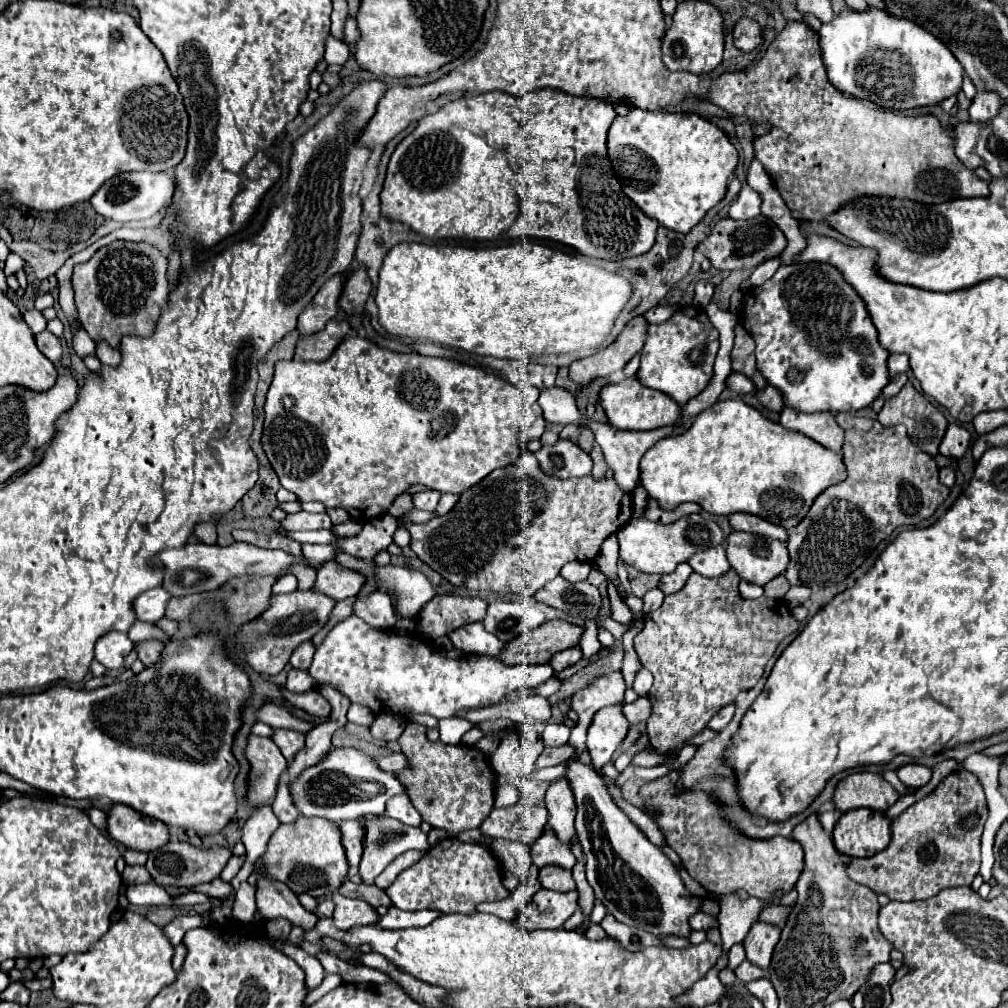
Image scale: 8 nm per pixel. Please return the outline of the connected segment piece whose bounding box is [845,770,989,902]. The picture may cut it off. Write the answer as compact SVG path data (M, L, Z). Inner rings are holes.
M957 770L949 774L945 780L941 780L941 784L929 796L911 804L905 812L901 812L901 816L897 816L891 822L891 842L883 852L871 858L851 858L851 862L845 864L845 870L851 880L869 886L875 894L885 894L891 900L901 902L925 900L935 896L943 888L967 886L979 872L979 844L987 814L987 800L979 780L967 770Z

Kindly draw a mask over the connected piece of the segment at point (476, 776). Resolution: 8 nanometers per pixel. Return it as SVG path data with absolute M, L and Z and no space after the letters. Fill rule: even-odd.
M410 722L407 724L399 744L403 754L413 764L411 770L399 772L399 780L407 786L411 802L419 810L425 822L433 828L447 830L449 836L457 836L463 830L479 828L485 816L493 808L493 780L495 774L491 770L489 758L483 756L475 746L447 746L441 742L429 742L426 737L426 727Z

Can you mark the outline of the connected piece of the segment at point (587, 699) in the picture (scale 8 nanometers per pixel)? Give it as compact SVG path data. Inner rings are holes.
M611 672L607 676L597 678L591 686L575 692L571 708L577 712L579 720L577 722L591 722L593 714L603 708L603 706L621 706L625 704L625 680L623 674Z

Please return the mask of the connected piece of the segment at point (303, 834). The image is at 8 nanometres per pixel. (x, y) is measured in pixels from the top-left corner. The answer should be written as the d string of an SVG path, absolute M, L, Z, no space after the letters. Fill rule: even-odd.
M301 816L295 824L283 824L269 840L269 850L255 862L253 872L259 874L259 868L265 868L271 880L287 884L295 894L307 892L313 898L321 900L341 886L341 878L347 874L347 858L341 846L341 834L337 824L323 818L305 818Z

